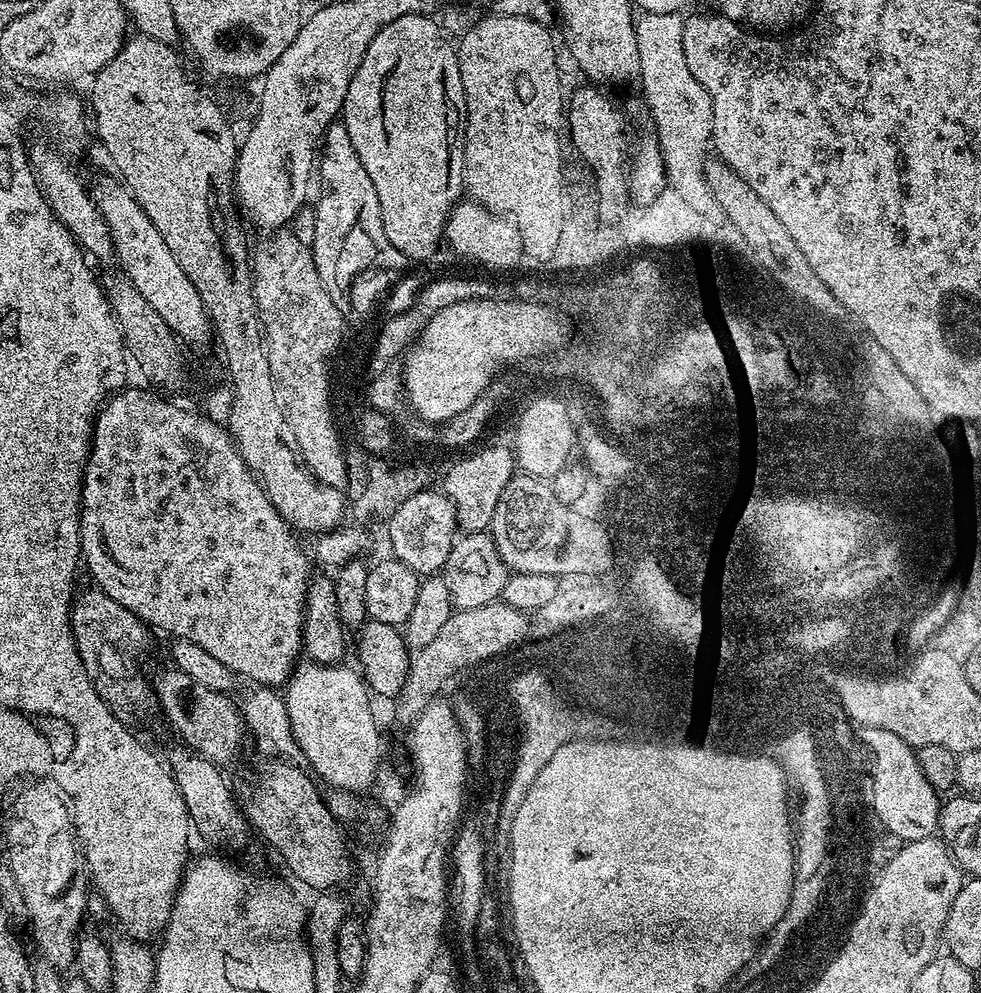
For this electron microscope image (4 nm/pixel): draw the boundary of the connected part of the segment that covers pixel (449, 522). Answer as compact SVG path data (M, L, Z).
M425 490L413 494L394 509L387 517L388 521L388 540L392 543L391 555L400 560L410 570L414 570L417 576L423 578L439 573L443 565L448 562L448 555L452 545L458 539L458 525L456 522L456 507L452 504L451 498L445 496L443 491Z

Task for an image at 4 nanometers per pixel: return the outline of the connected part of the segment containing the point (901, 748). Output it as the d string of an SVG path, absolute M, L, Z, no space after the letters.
M861 727L859 729L860 734L858 733L859 739L864 739L863 742L866 745L866 748L872 752L874 756L874 769L876 769L876 798L878 799L878 806L880 808L880 816L884 816L885 819L888 819L888 825L891 827L891 835L901 836L901 841L907 842L910 840L921 840L927 836L932 836L933 833L937 831L939 822L940 822L940 806L942 803L941 797L936 797L937 790L934 787L934 784L927 780L926 774L923 773L923 770L917 760L917 753L914 751L913 745L907 744L904 739L901 738L898 734L894 734L890 730L882 730L881 728L866 728Z

